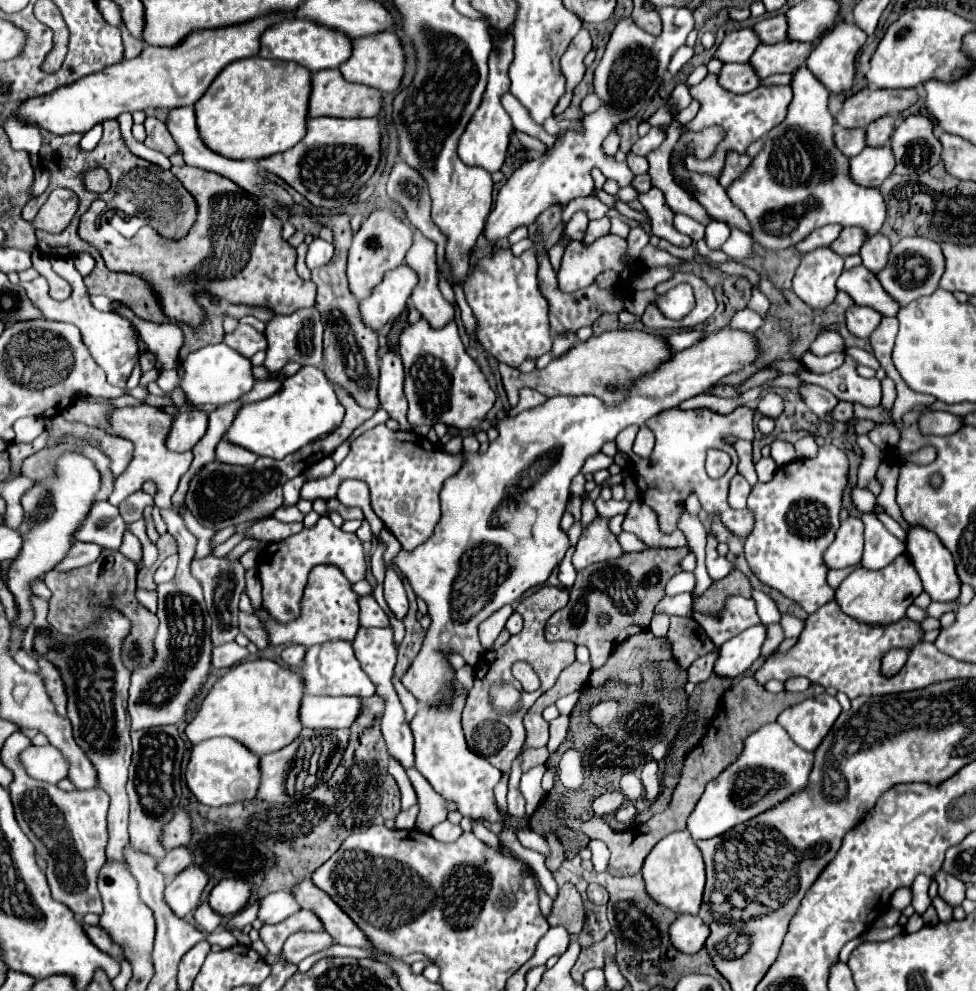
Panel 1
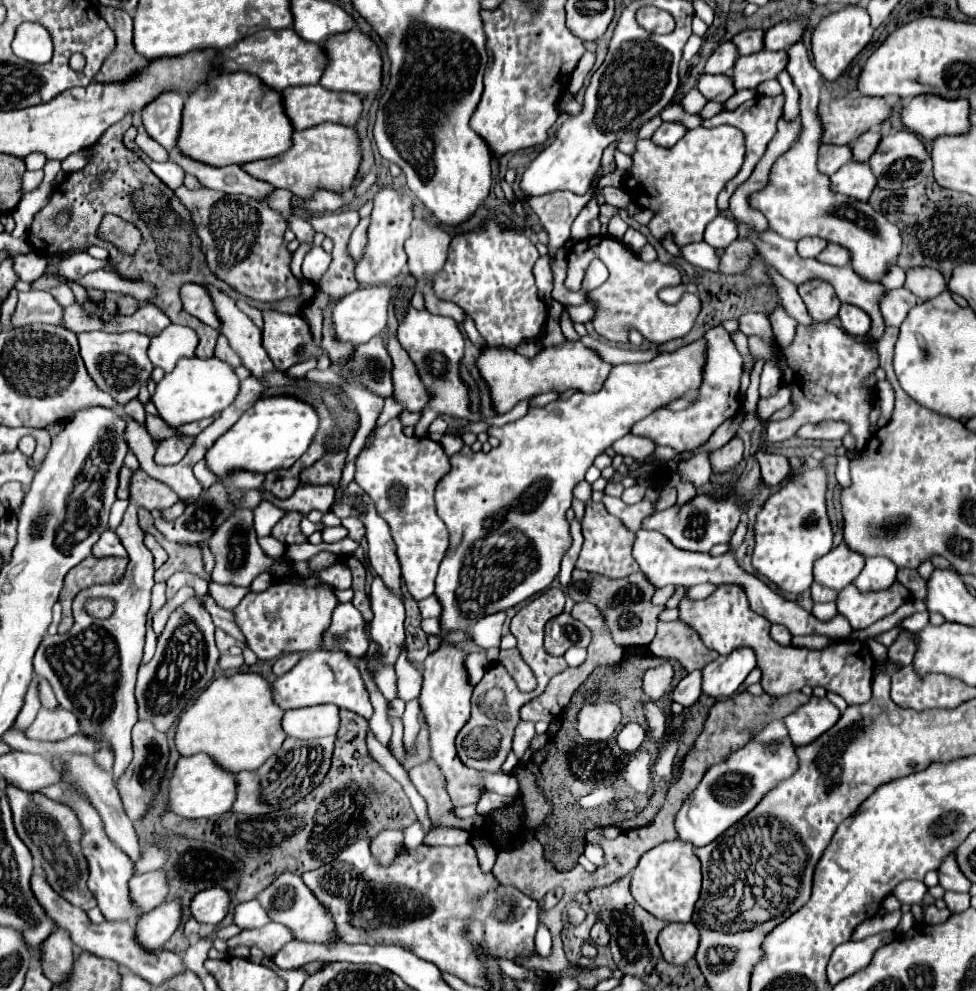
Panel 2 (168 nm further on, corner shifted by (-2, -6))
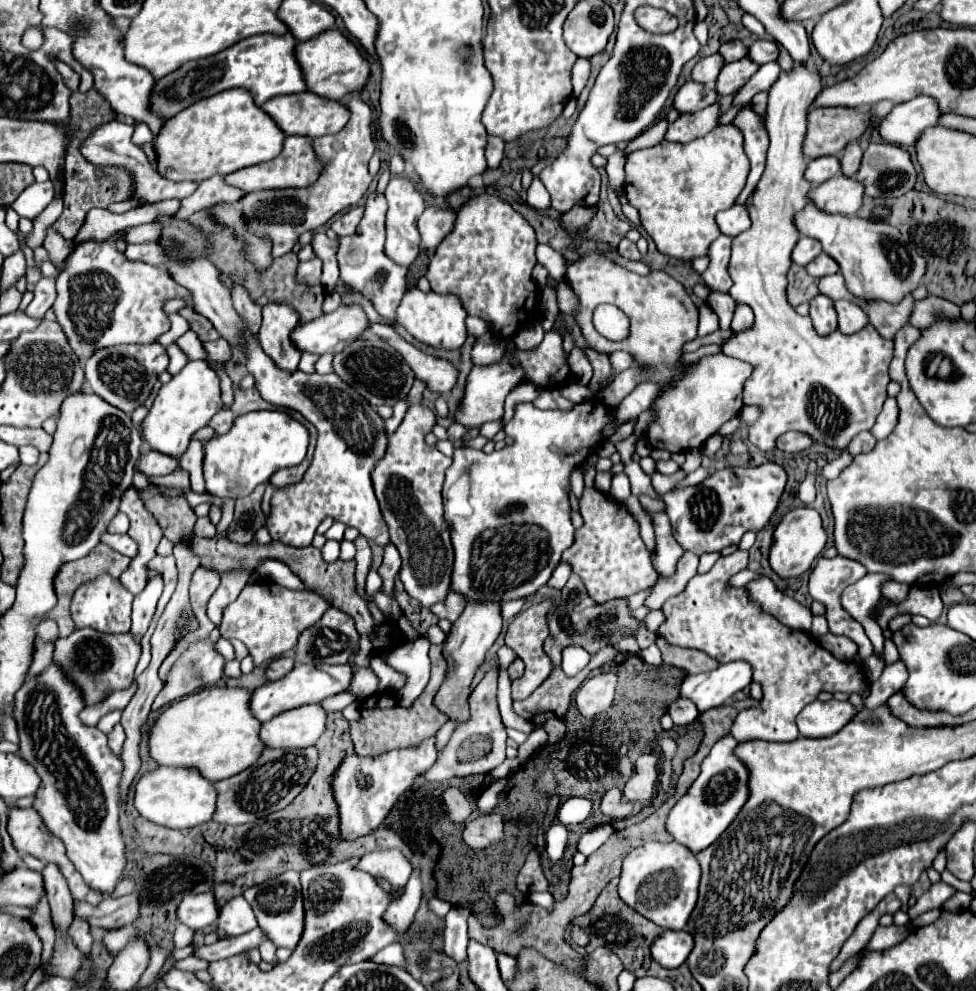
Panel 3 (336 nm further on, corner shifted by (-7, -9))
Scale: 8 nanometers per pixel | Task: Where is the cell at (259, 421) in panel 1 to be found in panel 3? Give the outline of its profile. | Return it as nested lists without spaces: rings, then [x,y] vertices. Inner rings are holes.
[[[251,411],[235,419],[225,435],[215,435],[205,445],[203,475],[205,487],[215,497],[247,497],[251,491],[267,483],[271,475],[285,467],[295,467],[307,455],[309,431],[303,423],[291,419],[283,411]]]

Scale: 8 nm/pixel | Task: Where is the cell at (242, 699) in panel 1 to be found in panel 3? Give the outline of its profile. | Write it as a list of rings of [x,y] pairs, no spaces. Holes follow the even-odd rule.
[[[207,687],[199,693],[187,695],[181,701],[171,703],[169,707],[163,709],[159,719],[151,727],[151,737],[149,737],[151,757],[159,765],[197,767],[201,775],[207,777],[209,781],[221,781],[241,773],[243,769],[249,769],[249,765],[257,763],[257,757],[261,757],[265,749],[265,743],[259,737],[261,721],[257,721],[249,713],[249,697],[251,691],[245,687]]]

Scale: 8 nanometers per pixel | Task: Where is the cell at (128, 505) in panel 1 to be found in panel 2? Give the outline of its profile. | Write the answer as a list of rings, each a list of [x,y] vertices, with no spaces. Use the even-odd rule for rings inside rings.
[[[128,506],[128,512],[124,514],[122,524],[118,526],[116,534],[120,536],[124,548],[128,550],[128,568],[124,572],[124,578],[116,584],[94,584],[86,590],[82,590],[74,598],[74,626],[72,630],[62,636],[46,636],[40,648],[36,650],[34,656],[34,670],[48,680],[52,686],[56,700],[64,710],[70,710],[72,714],[78,716],[80,728],[84,734],[102,734],[100,742],[110,742],[116,758],[114,758],[114,778],[124,774],[132,760],[132,742],[130,742],[130,730],[136,724],[136,698],[134,698],[134,684],[136,684],[136,672],[142,660],[142,648],[144,648],[144,632],[146,632],[146,614],[150,608],[150,590],[154,586],[154,562],[150,550],[144,546],[144,530],[138,526],[138,516],[136,516],[136,506]],[[96,596],[108,596],[116,600],[116,616],[108,620],[94,620],[84,614],[84,598],[96,598]]]

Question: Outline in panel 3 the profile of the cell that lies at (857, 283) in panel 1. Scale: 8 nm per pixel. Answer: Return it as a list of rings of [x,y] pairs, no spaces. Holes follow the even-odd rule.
[[[929,295],[925,299],[915,301],[909,323],[917,329],[927,329],[937,317],[947,317],[947,319],[959,317],[959,305],[953,305],[951,301]]]

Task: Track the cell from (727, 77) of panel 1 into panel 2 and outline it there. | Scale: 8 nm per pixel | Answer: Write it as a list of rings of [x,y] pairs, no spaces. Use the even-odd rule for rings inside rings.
[[[702,74],[698,84],[696,84],[698,92],[710,102],[726,102],[730,96],[734,96],[734,86],[732,86],[732,78],[730,76],[722,76],[722,74]]]

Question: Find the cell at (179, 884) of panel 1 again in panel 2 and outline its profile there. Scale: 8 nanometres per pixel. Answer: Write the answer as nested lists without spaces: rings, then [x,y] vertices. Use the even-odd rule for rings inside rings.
[[[178,900],[164,902],[136,922],[134,938],[144,950],[154,952],[170,940],[178,926],[180,926],[180,902]]]

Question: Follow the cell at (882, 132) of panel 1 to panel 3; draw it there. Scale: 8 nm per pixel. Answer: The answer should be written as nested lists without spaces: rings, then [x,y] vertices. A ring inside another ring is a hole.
[[[849,143],[843,151],[843,157],[841,157],[841,167],[843,167],[843,173],[847,177],[855,177],[857,169],[861,167],[861,157],[863,157],[863,149],[859,147],[859,143]]]

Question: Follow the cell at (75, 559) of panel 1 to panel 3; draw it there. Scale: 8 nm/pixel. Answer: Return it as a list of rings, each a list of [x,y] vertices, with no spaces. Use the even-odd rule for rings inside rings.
[[[105,533],[101,541],[107,543],[111,549],[119,551],[121,555],[127,555],[127,557],[135,557],[137,555],[137,545],[135,545],[135,541],[129,535],[111,535],[111,533]]]

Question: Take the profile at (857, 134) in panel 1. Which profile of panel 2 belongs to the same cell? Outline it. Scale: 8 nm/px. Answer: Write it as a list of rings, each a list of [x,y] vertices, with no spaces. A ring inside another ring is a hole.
[[[822,144],[818,150],[818,170],[828,176],[834,174],[836,170],[840,170],[840,166],[844,166],[850,160],[852,160],[852,150],[848,150],[848,146]]]

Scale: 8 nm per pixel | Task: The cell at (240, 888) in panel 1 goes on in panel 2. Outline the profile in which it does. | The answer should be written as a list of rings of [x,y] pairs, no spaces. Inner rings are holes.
[[[216,886],[216,888],[208,888],[198,892],[192,902],[190,902],[190,912],[192,918],[196,918],[202,924],[220,924],[222,918],[228,912],[228,892],[224,892],[224,888]]]

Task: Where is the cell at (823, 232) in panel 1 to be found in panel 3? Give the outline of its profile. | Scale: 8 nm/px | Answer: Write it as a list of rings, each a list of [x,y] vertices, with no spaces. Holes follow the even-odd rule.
[[[801,237],[793,249],[793,263],[797,265],[807,265],[809,261],[813,261],[819,253],[821,253],[821,243],[817,239],[809,239],[809,237]]]

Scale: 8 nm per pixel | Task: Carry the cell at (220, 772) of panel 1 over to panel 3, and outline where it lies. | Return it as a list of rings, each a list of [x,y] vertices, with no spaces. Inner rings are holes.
[[[159,767],[147,773],[135,785],[135,807],[141,817],[169,827],[169,829],[189,829],[211,821],[217,809],[217,789],[211,781],[205,781],[201,773],[193,767]]]

